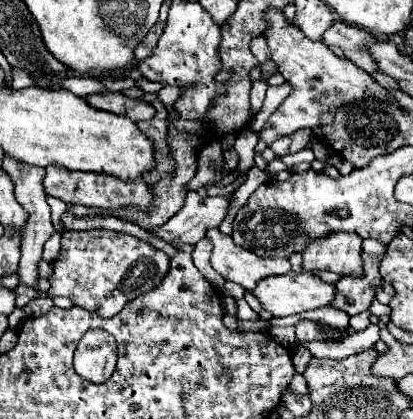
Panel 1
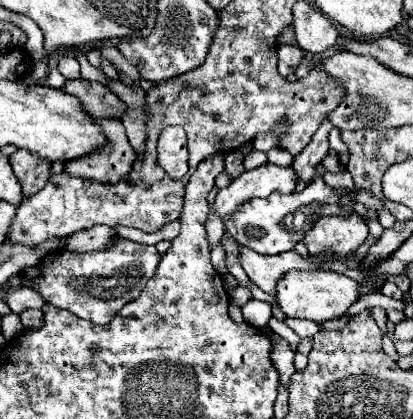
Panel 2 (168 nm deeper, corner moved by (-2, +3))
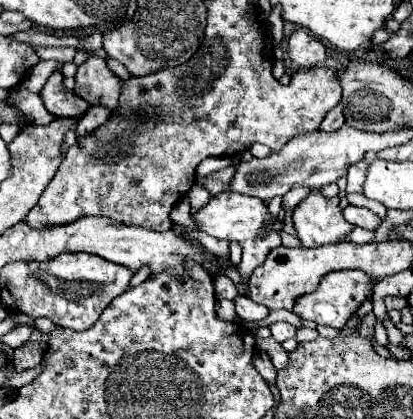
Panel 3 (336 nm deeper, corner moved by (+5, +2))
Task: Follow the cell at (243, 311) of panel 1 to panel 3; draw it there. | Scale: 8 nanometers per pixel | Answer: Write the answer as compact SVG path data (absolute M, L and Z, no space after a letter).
M231 191L211 197L211 201L195 215L195 223L199 225L201 231L205 231L217 239L237 241L243 247L243 261L239 265L239 275L245 283L247 283L251 271L265 261L267 251L281 245L279 233L285 227L285 221L271 217L265 201L261 201L257 197L249 197L249 195L231 193Z

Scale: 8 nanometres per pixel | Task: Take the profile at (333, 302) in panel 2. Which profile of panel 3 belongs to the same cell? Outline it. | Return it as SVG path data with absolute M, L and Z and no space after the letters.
M333 271L333 273L327 273L313 293L307 293L305 297L297 299L297 305L293 307L293 313L299 315L305 321L313 321L317 325L329 325L329 327L341 329L347 323L351 311L355 307L359 307L373 293L373 283L375 283L375 279L365 275L363 271Z

